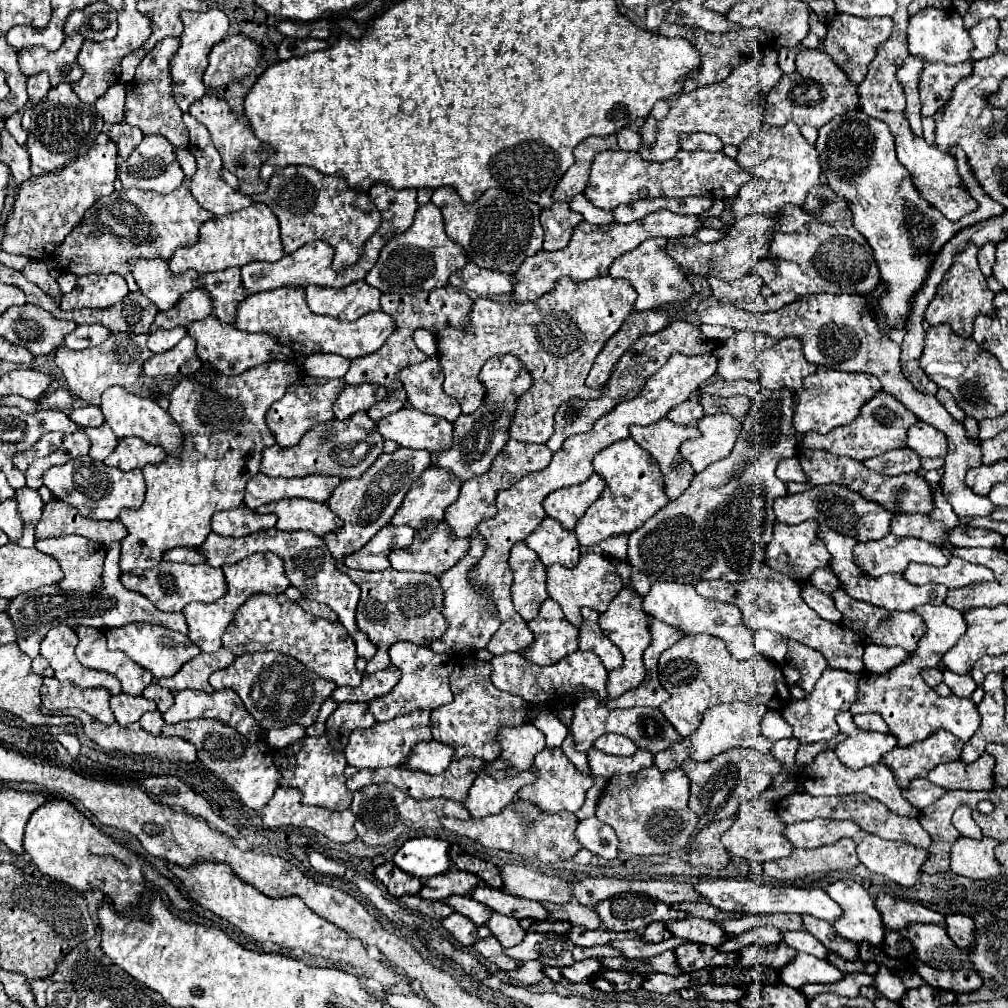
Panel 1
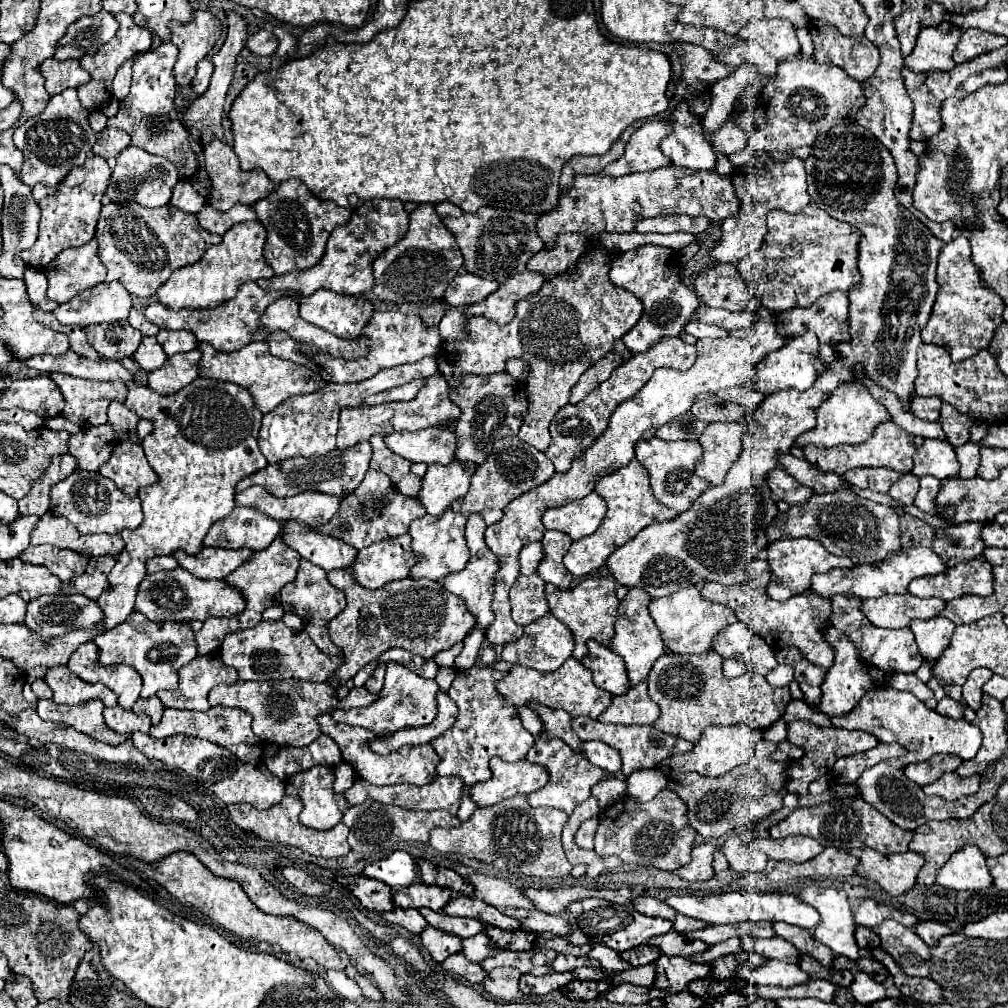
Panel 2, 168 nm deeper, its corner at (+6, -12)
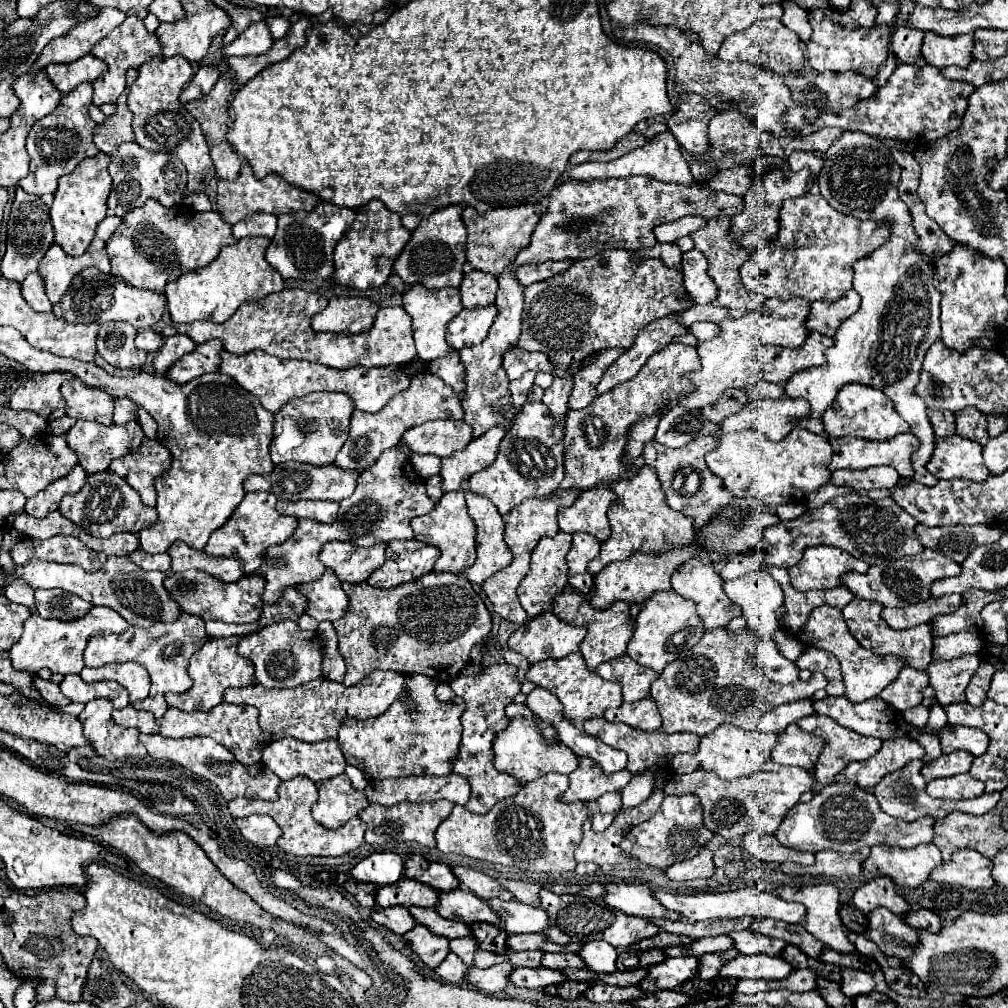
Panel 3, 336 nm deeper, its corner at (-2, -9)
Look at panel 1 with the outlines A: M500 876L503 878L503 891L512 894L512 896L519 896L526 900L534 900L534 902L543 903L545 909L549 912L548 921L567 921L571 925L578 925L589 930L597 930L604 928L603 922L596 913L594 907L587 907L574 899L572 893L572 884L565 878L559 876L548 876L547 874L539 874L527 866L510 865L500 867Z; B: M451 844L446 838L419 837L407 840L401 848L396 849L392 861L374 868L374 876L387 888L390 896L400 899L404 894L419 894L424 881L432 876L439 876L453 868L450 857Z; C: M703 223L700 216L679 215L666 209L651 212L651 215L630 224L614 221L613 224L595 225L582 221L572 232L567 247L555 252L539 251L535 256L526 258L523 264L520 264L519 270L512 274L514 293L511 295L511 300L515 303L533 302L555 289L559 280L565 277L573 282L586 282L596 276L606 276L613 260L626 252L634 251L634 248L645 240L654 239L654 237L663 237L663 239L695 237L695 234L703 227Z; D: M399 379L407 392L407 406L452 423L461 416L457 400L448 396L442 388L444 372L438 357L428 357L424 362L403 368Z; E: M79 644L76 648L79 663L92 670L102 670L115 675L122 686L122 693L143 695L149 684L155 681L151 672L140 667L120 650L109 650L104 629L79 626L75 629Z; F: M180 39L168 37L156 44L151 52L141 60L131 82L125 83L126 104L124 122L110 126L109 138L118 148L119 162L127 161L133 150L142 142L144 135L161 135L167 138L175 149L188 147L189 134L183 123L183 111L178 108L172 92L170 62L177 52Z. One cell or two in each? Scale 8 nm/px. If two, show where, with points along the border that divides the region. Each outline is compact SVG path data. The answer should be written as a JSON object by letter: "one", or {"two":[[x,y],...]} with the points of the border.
{"A":{"two":[[574,899],[565,902],[547,901],[543,903]]},"B":{"two":[[392,861],[401,870],[419,877],[423,881]]},"C":"one","D":"one","E":"one","F":{"two":[[124,122],[137,127],[143,135]]}}

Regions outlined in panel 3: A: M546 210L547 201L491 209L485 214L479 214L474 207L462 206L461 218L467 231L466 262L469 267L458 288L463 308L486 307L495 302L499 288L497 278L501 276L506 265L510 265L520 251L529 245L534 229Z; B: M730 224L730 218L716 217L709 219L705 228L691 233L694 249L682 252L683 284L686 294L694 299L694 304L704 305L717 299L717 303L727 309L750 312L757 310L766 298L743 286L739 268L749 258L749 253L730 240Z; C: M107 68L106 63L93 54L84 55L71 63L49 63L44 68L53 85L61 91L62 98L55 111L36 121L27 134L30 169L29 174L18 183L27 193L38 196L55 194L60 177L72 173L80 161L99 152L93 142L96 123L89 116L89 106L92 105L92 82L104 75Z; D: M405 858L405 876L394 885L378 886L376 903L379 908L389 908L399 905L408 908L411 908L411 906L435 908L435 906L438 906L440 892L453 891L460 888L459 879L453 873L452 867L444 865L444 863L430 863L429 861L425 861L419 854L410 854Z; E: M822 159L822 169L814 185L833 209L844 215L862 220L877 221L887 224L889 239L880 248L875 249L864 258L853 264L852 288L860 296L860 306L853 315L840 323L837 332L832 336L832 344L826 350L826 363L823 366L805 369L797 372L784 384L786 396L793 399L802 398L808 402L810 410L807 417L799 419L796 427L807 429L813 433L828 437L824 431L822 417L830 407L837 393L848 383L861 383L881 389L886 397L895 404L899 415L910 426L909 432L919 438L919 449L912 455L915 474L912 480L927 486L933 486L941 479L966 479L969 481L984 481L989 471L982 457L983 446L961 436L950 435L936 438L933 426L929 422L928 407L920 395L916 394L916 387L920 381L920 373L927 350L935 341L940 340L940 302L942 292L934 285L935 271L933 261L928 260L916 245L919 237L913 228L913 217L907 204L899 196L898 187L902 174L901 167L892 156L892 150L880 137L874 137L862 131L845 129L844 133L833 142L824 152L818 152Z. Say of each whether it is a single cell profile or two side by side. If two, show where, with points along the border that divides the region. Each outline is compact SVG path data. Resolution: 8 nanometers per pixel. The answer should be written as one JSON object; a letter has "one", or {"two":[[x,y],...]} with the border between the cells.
{"A":{"two":[[469,269],[482,270],[496,278]]},"B":{"two":[[694,249],[696,248],[703,255],[707,263],[707,275],[716,285],[716,298]]},"C":{"two":[[91,83],[81,82],[69,92],[62,94]]},"D":{"two":[[403,876],[415,878],[440,891]]},"E":{"two":[[936,438],[925,467],[939,480]]}}

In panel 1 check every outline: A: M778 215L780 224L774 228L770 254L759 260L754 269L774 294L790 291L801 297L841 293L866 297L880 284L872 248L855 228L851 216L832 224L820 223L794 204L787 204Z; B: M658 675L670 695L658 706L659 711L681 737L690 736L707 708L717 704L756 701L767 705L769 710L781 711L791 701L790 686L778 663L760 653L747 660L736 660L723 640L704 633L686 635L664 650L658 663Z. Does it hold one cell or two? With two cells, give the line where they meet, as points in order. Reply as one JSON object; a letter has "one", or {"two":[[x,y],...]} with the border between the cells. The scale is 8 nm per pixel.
{"A":"one","B":"one"}

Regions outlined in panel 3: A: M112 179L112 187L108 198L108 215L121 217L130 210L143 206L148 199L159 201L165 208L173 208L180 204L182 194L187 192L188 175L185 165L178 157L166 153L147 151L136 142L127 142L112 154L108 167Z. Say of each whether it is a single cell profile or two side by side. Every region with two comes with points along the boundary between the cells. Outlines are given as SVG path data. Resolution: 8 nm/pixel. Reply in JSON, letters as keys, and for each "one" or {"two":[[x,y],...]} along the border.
{"A":"one"}

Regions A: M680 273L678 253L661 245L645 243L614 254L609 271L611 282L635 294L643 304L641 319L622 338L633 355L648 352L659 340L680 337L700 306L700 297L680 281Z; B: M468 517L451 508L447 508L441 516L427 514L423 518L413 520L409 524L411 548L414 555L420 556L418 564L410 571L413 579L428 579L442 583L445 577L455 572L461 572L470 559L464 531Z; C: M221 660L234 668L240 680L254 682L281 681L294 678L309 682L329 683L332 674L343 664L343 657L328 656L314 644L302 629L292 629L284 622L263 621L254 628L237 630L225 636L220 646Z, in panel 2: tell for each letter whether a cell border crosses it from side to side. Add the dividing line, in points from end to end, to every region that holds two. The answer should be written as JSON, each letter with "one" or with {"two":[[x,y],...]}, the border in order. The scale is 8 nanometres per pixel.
{"A":"one","B":"one","C":"one"}

